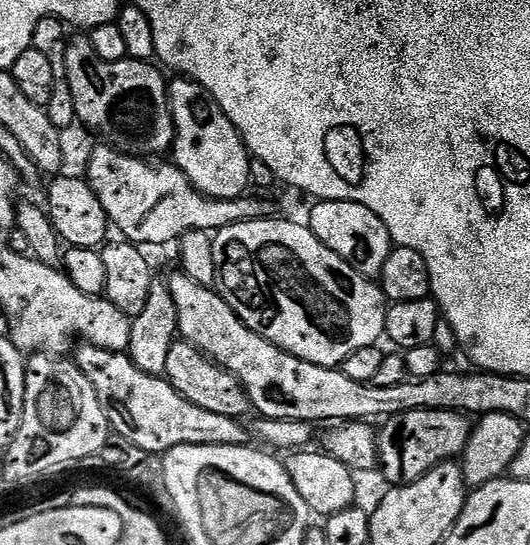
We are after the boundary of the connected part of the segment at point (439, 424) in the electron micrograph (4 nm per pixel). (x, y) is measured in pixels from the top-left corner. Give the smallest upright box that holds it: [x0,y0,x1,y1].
[377,410,471,487]

